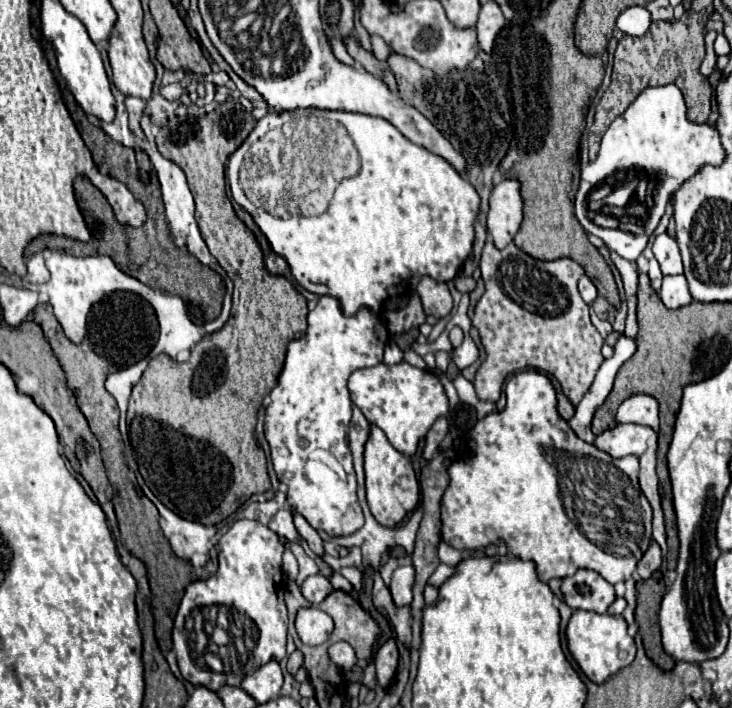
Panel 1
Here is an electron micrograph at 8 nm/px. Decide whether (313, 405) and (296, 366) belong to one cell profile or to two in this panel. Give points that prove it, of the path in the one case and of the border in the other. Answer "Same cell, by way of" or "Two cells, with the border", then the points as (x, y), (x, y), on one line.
Same cell, by way of (308, 386)

